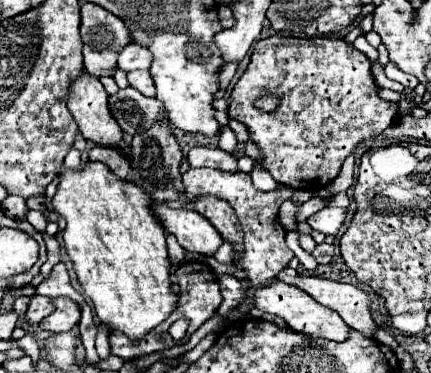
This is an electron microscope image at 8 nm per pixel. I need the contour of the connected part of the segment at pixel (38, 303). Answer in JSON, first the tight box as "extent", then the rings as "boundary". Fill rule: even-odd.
{"extent":[25,294,55,324],"boundary":[[[35,294],[35,296],[31,298],[31,302],[29,302],[29,308],[27,308],[25,318],[27,318],[27,322],[39,324],[39,322],[41,322],[45,316],[49,316],[53,310],[55,310],[55,304],[53,304],[51,298]]]}

